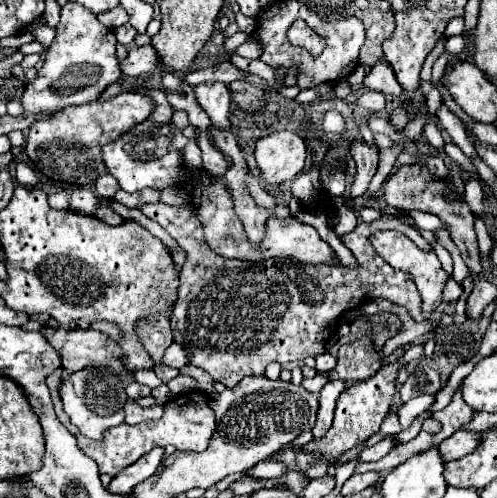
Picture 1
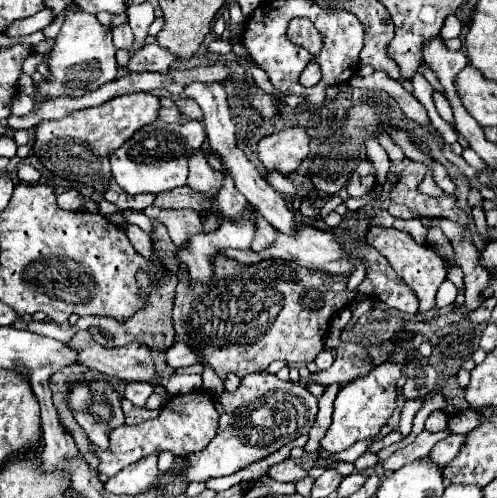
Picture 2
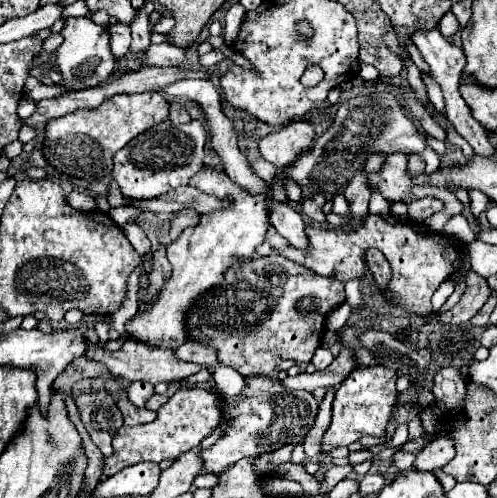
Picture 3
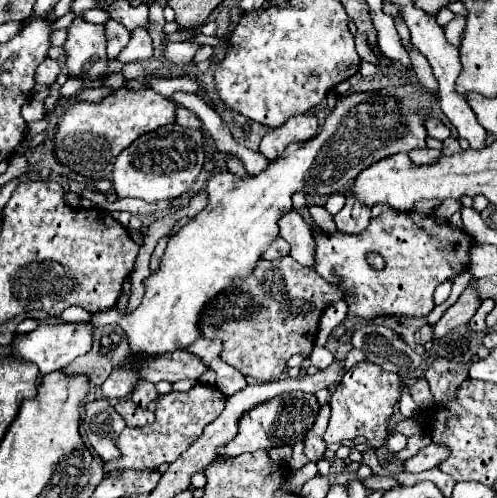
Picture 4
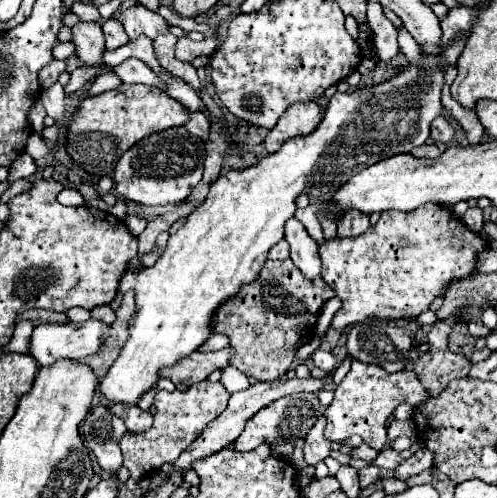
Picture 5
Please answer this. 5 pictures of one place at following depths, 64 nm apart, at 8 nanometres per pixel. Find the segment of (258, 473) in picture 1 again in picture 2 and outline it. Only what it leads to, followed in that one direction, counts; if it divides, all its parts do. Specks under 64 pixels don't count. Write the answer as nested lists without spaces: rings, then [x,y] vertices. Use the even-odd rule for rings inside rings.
[[[290,458],[284,460],[284,462],[280,462],[280,464],[274,464],[272,468],[268,468],[266,474],[268,474],[270,478],[278,480],[278,482],[294,482],[294,480],[298,480],[298,478],[308,476],[308,472],[302,470],[300,466],[296,466],[294,460],[290,460]]]

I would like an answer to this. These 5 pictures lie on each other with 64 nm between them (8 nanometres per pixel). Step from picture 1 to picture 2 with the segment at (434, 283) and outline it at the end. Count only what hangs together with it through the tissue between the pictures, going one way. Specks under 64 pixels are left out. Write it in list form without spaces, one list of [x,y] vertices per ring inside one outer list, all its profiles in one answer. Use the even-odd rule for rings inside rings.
[[[372,226],[368,228],[364,242],[374,246],[388,262],[390,266],[394,266],[394,270],[400,274],[400,278],[416,292],[418,300],[420,300],[420,312],[428,312],[436,306],[436,292],[438,286],[444,282],[446,276],[446,268],[442,258],[438,256],[438,252],[432,246],[418,246],[410,234],[394,230],[394,228],[380,228],[380,226]]]

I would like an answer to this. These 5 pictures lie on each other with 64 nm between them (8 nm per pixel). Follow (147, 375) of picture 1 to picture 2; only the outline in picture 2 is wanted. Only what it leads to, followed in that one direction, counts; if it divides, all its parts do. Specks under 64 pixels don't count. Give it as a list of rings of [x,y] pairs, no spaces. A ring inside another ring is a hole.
[[[199,374],[172,375],[168,378],[159,377],[151,381],[154,386],[165,388],[170,396],[199,390],[202,385],[202,376]]]

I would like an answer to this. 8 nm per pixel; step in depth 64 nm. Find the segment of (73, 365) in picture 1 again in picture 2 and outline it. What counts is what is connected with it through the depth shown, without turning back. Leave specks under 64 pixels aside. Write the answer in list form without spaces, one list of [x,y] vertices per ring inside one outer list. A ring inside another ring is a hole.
[[[80,330],[66,344],[68,344],[68,348],[78,352],[76,364],[94,368],[102,374],[116,376],[122,380],[150,380],[150,378],[158,376],[154,370],[150,350],[138,342],[106,348],[106,346],[100,346],[98,342],[94,342],[90,332]]]

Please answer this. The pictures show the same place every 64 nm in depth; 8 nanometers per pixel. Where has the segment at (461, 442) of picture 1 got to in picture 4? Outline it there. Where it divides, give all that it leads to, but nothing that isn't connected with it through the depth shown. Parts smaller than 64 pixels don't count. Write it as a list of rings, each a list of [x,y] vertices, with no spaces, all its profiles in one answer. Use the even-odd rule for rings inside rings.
[[[432,442],[430,446],[422,448],[416,456],[412,456],[410,460],[406,460],[404,470],[408,470],[408,472],[424,472],[424,470],[430,470],[430,468],[442,464],[448,456],[450,456],[448,446]]]

